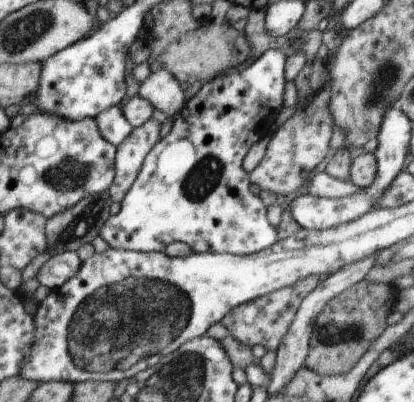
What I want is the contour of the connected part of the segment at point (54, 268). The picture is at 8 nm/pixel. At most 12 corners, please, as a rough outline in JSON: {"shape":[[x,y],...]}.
{"shape":[[76,251],[56,254],[36,279],[51,290],[61,288],[80,270]]}

